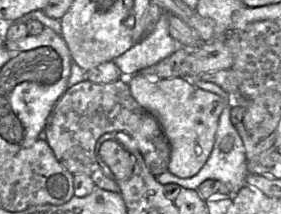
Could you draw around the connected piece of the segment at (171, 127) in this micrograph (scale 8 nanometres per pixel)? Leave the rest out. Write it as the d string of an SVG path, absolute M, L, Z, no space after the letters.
M140 74L127 78L135 101L158 120L170 147L167 171L179 178L194 176L207 161L215 139L218 119L228 99L190 84L184 78L149 79Z

